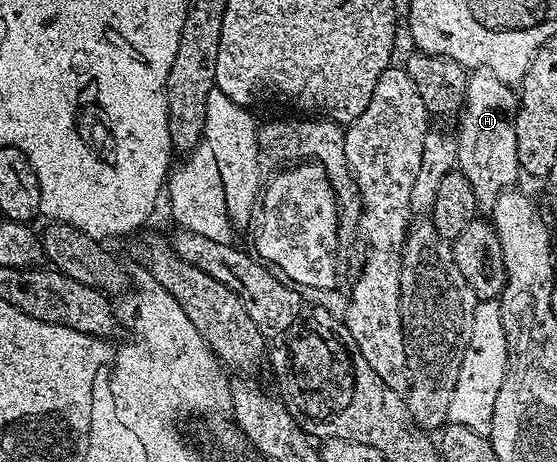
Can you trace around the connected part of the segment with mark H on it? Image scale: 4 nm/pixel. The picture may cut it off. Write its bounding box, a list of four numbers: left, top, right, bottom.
[455,69,522,212]

